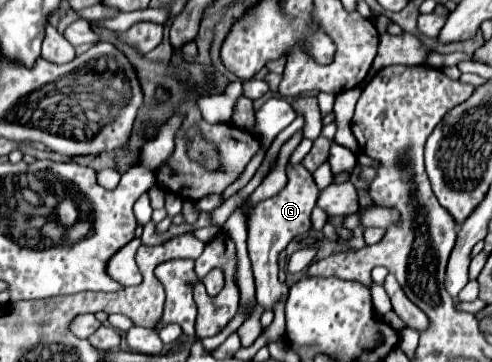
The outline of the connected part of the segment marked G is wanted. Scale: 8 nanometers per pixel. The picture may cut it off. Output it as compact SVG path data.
M287 163L287 185L273 197L249 205L247 211L247 251L251 259L251 271L255 277L255 297L257 303L261 303L265 309L273 309L273 303L279 299L285 299L289 289L285 283L279 283L277 273L277 257L279 253L299 237L301 233L311 231L311 211L317 205L319 199L319 187L315 185L311 173L301 165L289 165Z

